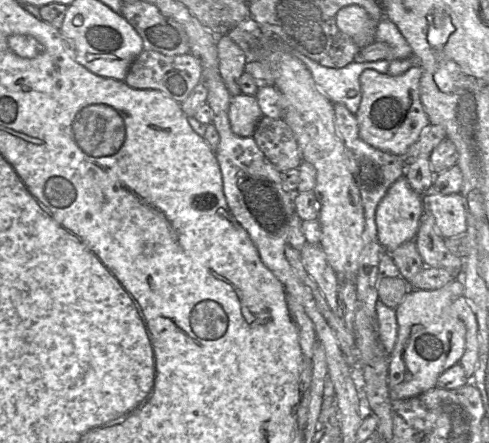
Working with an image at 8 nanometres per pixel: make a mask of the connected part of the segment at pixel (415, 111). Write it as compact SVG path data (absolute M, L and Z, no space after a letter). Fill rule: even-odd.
M414 65L399 76L381 74L367 69L360 75L362 99L356 113L360 138L382 151L402 155L413 145L430 122L421 103L420 65Z

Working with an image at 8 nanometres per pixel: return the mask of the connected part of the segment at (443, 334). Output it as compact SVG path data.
M457 277L439 289L409 289L402 302L395 309L397 340L389 355L388 374L389 395L392 401L411 398L435 387L438 376L460 361L465 350L466 327L460 319L449 316L445 309L463 294L462 279Z

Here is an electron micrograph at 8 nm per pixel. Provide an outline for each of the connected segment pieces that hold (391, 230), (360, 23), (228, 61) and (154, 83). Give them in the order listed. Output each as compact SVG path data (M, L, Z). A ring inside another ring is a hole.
M405 176L387 190L376 211L377 237L386 252L414 240L423 217L422 196L409 185Z
M357 5L342 8L336 15L338 29L352 37L360 49L375 41L376 26L367 11Z
M227 35L217 37L220 74L232 96L241 95L240 78L248 63L244 51Z
M143 50L133 61L125 82L136 89L158 90L178 103L188 98L192 90L203 81L203 67L200 60L191 53L165 55L154 50Z

